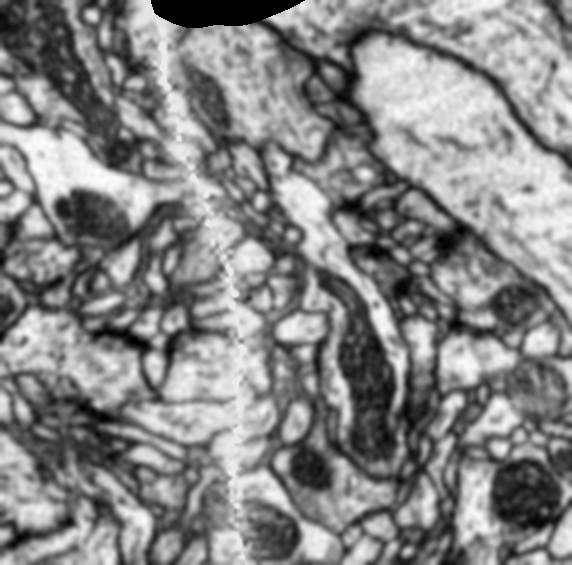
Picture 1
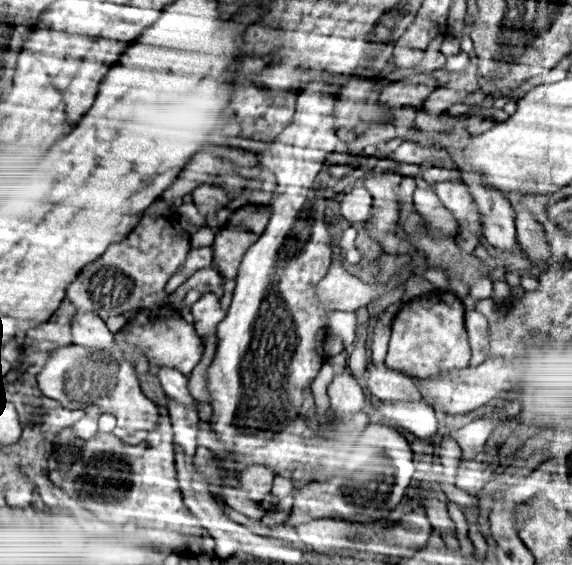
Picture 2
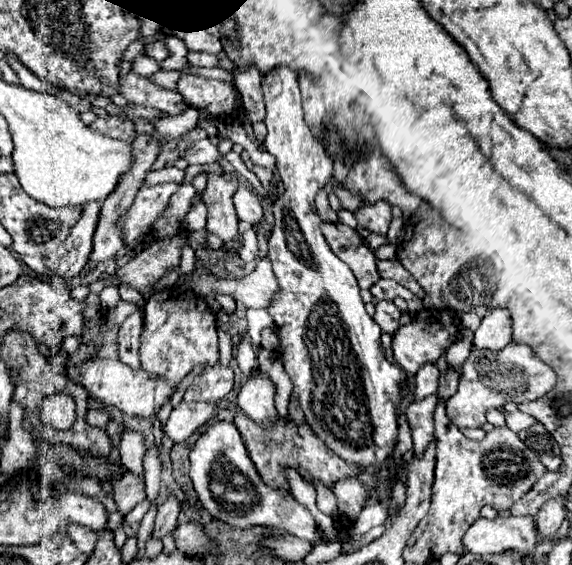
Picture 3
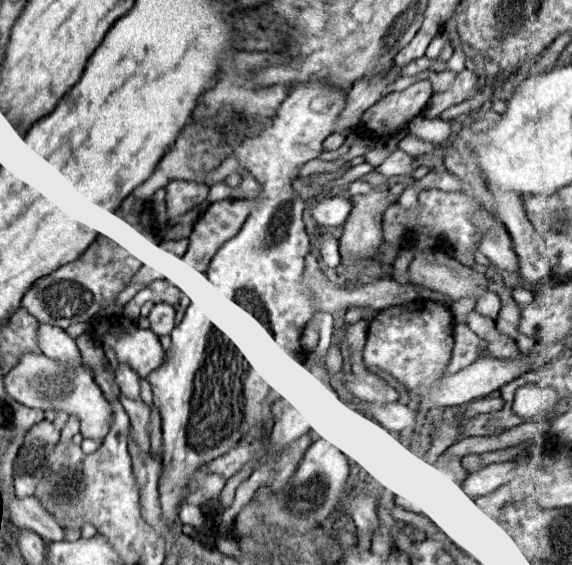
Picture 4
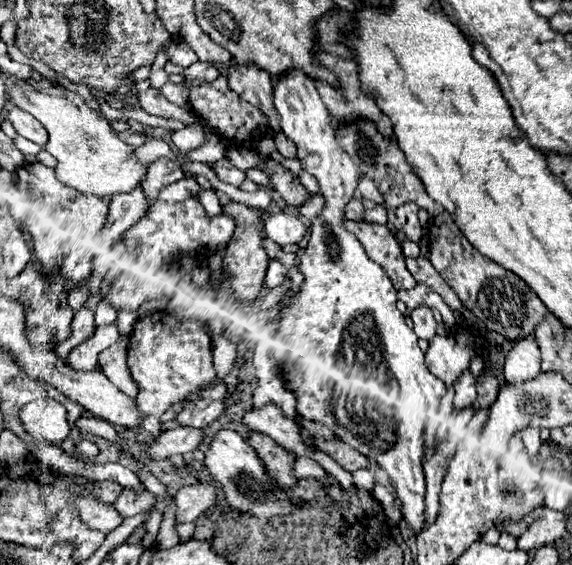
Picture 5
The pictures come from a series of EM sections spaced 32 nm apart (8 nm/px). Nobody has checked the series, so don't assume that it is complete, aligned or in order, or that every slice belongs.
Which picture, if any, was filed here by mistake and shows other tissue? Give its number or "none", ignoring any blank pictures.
none

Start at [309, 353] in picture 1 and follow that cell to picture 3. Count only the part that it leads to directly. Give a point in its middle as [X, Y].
[257, 319]

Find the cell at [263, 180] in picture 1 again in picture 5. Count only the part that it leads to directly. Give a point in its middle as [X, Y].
[256, 87]

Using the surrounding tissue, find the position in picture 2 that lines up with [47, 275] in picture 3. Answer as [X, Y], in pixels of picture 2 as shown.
[564, 263]

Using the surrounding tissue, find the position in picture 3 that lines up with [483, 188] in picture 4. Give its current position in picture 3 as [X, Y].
[114, 191]

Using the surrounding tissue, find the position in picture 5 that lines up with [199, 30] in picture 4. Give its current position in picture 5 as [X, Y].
[393, 54]

